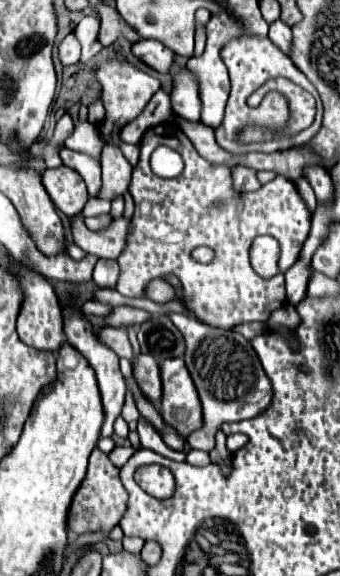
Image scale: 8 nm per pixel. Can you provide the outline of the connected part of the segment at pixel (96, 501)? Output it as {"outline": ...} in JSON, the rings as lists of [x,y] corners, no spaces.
{"outline":[[[98,449],[90,455],[90,465],[86,479],[82,481],[78,493],[74,495],[74,505],[70,507],[70,531],[82,535],[86,531],[110,531],[120,523],[128,507],[128,493],[120,483],[118,469],[110,463],[108,455],[102,455]]]}

